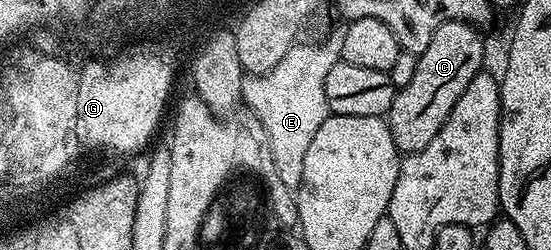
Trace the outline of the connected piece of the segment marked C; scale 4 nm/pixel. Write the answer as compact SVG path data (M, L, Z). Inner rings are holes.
M461 19L447 21L431 34L429 45L417 56L417 69L409 85L396 90L393 105L385 116L400 152L425 149L425 145L441 133L441 125L445 125L449 113L453 113L453 105L457 105L469 81L484 70L483 39L479 35L482 35L480 28Z

